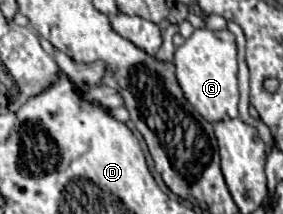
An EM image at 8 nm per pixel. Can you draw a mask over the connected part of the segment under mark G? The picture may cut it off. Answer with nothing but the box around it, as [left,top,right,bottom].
[175,28,239,122]

